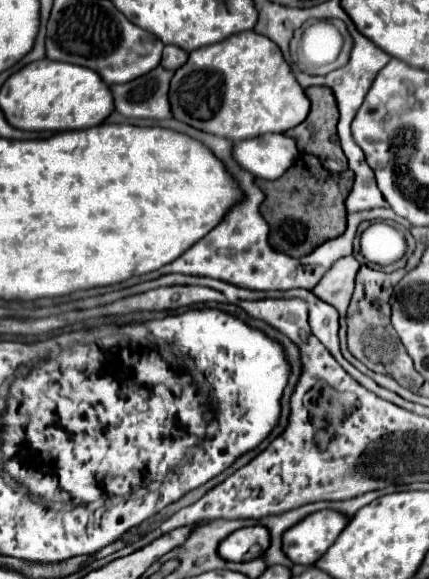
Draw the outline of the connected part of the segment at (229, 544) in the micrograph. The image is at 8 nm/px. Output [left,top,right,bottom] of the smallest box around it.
[219,526,269,562]

